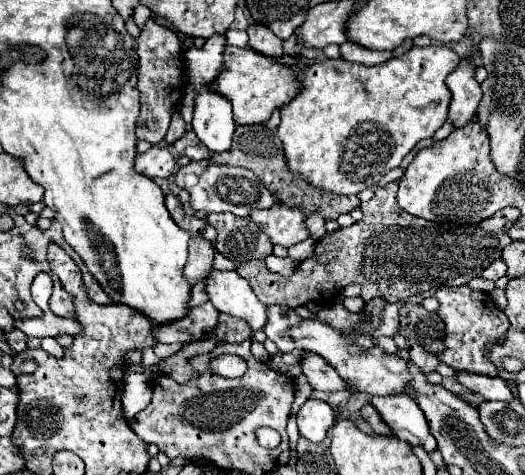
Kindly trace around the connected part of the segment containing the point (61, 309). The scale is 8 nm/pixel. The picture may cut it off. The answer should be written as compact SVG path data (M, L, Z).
M53 279L53 295L49 301L49 309L57 315L57 317L73 317L73 303L71 303L71 295L63 291L59 279Z

